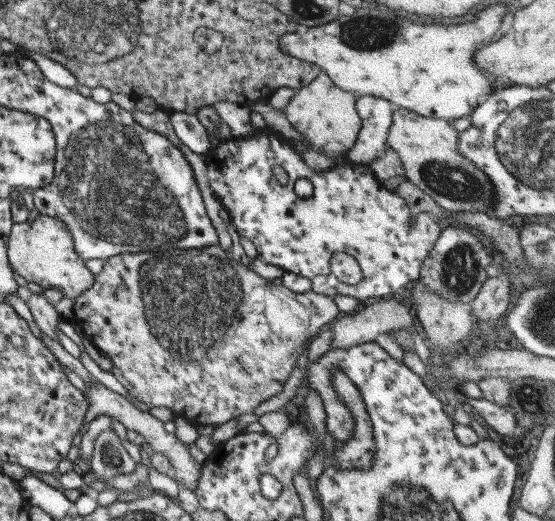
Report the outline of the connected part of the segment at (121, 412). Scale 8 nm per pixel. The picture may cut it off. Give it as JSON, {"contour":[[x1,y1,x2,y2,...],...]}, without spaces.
{"contour":[[96,379,91,380,89,384,85,382,86,391,88,393,91,406,88,407,87,413,85,413,85,419,81,427,89,424,97,416,105,415,113,419,117,419,123,423,126,429,131,429,140,433,146,441,146,445,151,453,165,454,169,460,171,460,171,475,178,485,185,487,185,489,191,489,195,492,202,476,202,464,196,463,189,453,189,444,181,442,175,433,168,433,164,427,165,423,159,421,156,417,153,417,149,412,139,410,133,403,129,402,123,395,119,393,113,393,111,389,107,389,104,385,99,383]]}

